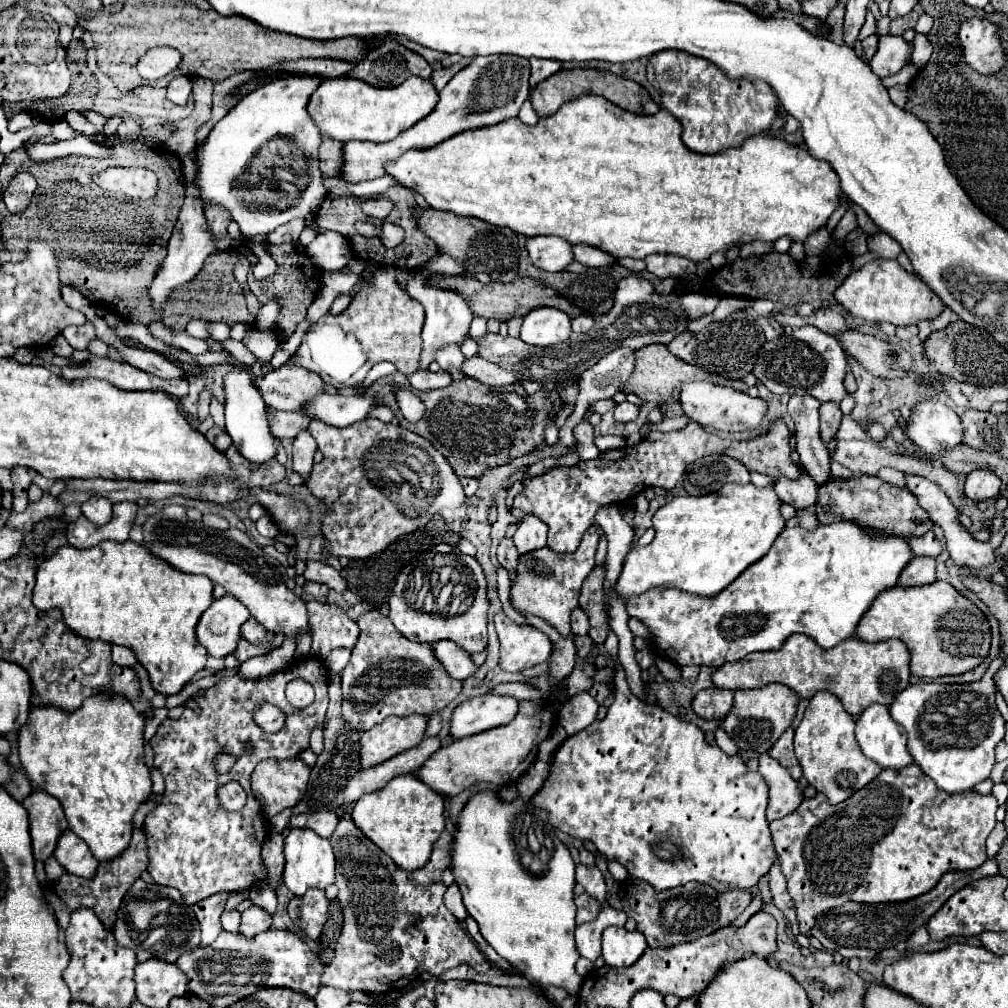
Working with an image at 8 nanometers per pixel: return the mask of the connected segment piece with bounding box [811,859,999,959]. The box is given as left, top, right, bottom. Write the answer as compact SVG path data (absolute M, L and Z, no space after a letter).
M987 859L981 867L973 871L951 871L945 873L943 879L935 889L929 893L903 901L903 903L885 903L885 905L863 905L863 903L845 903L843 907L835 907L823 915L817 917L815 927L811 929L811 937L817 937L821 945L827 951L839 953L841 957L857 957L857 959L871 959L887 949L893 949L897 943L907 941L913 931L921 925L925 925L931 915L959 889L963 889L967 883L977 881L981 877L993 877L999 873L999 865L995 865L993 859Z

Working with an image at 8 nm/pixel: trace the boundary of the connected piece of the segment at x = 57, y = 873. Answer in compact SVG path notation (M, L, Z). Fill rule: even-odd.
M49 857L49 859L45 861L45 873L47 873L49 879L59 879L59 877L65 873L65 869L63 869L53 857Z

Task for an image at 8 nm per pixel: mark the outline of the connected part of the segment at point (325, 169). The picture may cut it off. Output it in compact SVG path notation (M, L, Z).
M323 135L321 147L319 147L319 169L325 177L339 175L341 155L343 155L343 143L333 141L331 137Z

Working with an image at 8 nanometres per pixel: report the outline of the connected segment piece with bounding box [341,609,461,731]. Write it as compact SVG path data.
M377 609L357 619L361 629L349 665L343 669L343 717L359 731L385 721L389 715L431 715L447 707L461 691L461 681L447 675L443 663L431 653L431 645L411 643L395 631L389 617Z

